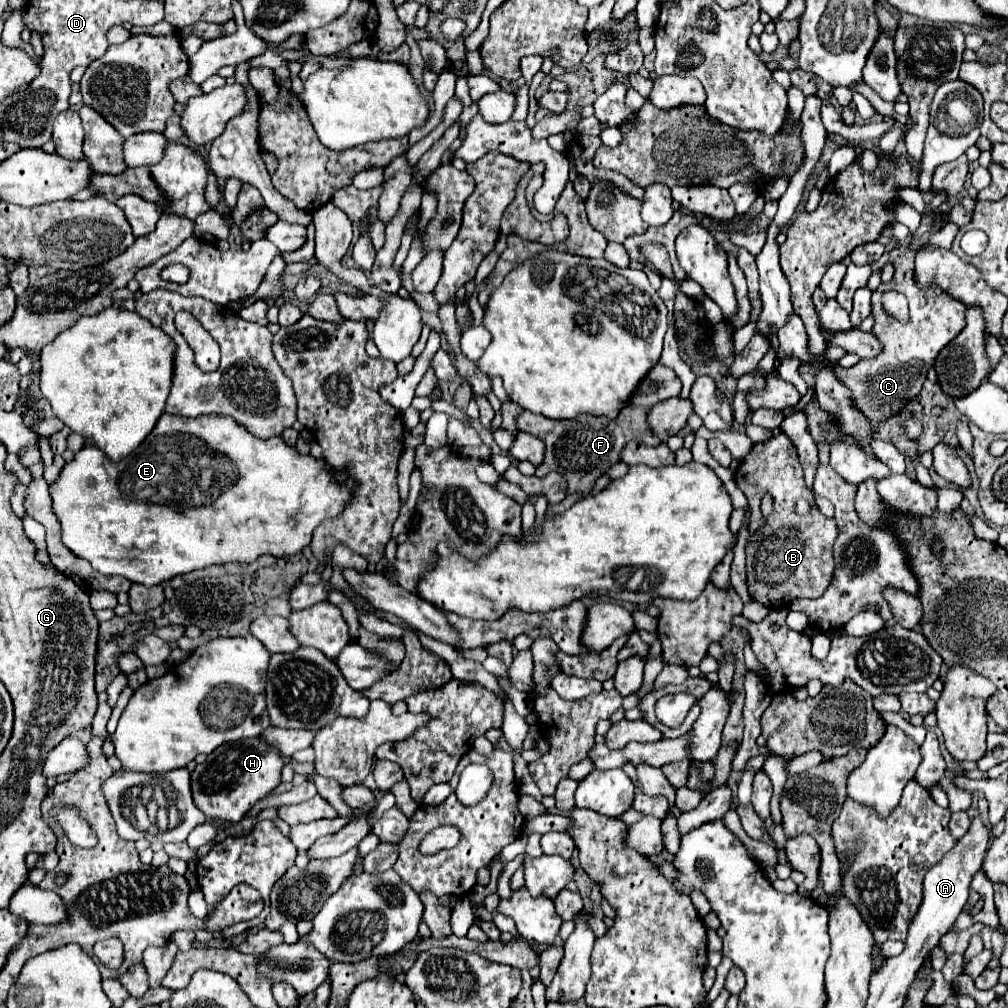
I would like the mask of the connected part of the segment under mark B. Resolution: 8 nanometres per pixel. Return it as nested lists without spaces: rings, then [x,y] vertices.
[[[776,432],[766,442],[754,444],[752,452],[740,462],[734,478],[750,504],[750,532],[756,532],[762,526],[762,494],[770,492],[776,502],[774,514],[764,524],[762,538],[746,544],[750,596],[768,608],[782,608],[794,598],[818,598],[824,594],[834,576],[836,564],[832,546],[838,530],[836,522],[818,510],[812,490],[808,490],[804,482],[804,470],[790,438],[784,432]]]

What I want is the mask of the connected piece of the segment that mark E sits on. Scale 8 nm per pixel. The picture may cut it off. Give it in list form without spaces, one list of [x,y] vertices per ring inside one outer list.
[[[162,414],[156,428],[146,436],[146,440],[120,464],[114,464],[98,446],[86,444],[80,452],[76,452],[74,460],[68,462],[56,484],[50,486],[52,506],[54,512],[62,524],[62,542],[66,548],[70,548],[80,558],[88,560],[94,570],[98,570],[104,576],[124,576],[130,582],[138,582],[142,586],[156,586],[164,584],[170,578],[178,574],[186,574],[192,570],[200,570],[212,564],[226,564],[226,562],[254,562],[262,554],[272,554],[276,558],[288,558],[298,552],[302,552],[312,542],[312,532],[318,528],[326,518],[338,518],[342,514],[342,508],[348,506],[348,500],[354,494],[354,478],[338,480],[336,474],[330,470],[330,464],[326,464],[324,458],[314,458],[312,454],[302,456],[294,446],[288,446],[280,436],[278,438],[254,438],[244,426],[238,426],[238,422],[232,422],[232,418],[226,418],[222,414],[210,414],[210,416],[198,416],[198,418],[178,418],[176,414]]]

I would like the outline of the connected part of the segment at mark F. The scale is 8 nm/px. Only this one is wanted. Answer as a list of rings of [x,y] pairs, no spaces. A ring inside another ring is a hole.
[[[622,408],[614,420],[596,414],[578,414],[572,420],[550,420],[542,414],[522,410],[518,416],[518,430],[534,434],[546,444],[546,462],[536,468],[536,476],[546,476],[552,470],[562,474],[568,482],[566,496],[570,496],[574,492],[592,492],[596,480],[604,476],[616,462],[620,462],[622,450],[630,440],[646,440],[648,446],[660,444],[646,424],[646,414],[648,408]]]

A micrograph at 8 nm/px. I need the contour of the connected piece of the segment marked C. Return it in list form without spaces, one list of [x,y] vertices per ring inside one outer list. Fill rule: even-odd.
[[[908,250],[904,254],[898,254],[894,258],[896,274],[888,284],[880,284],[878,290],[872,294],[872,316],[874,316],[874,336],[882,344],[882,352],[874,358],[860,360],[852,368],[842,368],[840,364],[834,364],[832,370],[836,378],[852,390],[854,406],[870,420],[872,428],[878,428],[880,422],[896,416],[902,412],[902,408],[918,396],[922,390],[922,384],[926,380],[926,372],[934,366],[936,356],[940,350],[964,328],[964,312],[966,306],[952,296],[944,294],[942,290],[920,290],[914,284],[914,250]],[[886,290],[898,290],[908,296],[910,304],[910,324],[902,326],[896,320],[888,318],[882,312],[880,296]]]

